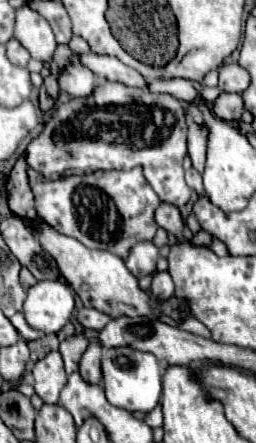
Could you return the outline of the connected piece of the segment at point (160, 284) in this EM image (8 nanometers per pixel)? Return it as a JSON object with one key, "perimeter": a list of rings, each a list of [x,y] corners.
{"perimeter":[[[155,272],[153,274],[151,292],[155,298],[161,298],[161,300],[167,300],[173,296],[173,280],[171,280],[169,272]]]}

